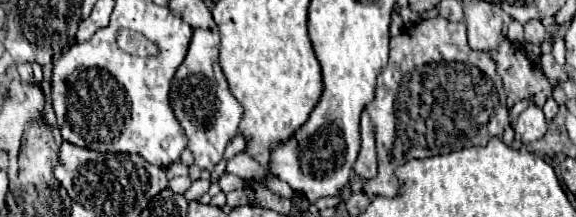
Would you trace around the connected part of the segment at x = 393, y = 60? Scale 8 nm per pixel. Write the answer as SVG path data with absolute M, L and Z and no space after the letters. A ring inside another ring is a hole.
M438 16L434 20L422 20L422 22L406 28L400 36L390 40L390 62L378 76L376 98L366 106L366 110L372 118L372 124L376 128L378 176L372 180L366 180L362 190L368 196L394 198L400 190L400 182L394 176L396 164L400 166L410 158L428 158L428 156L436 156L436 154L448 154L450 150L458 150L458 148L466 148L466 146L486 146L488 140L492 138L492 134L488 130L488 122L496 108L506 110L504 112L504 116L506 116L504 128L506 128L508 106L506 106L506 94L504 94L502 80L498 76L496 64L488 53L472 50L468 46L465 23L451 22Z

